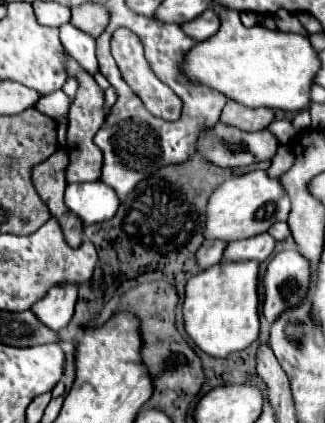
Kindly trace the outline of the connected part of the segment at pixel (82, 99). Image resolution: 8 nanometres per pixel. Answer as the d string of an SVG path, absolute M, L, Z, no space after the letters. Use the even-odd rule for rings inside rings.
M67 55L65 65L67 65L67 75L77 79L77 83L79 83L77 97L69 109L69 127L67 127L67 143L65 143L65 151L69 155L69 167L67 167L65 175L67 175L67 183L91 182L101 177L101 165L103 165L101 149L95 147L95 143L93 143L94 135L105 121L103 91L95 83L94 77L87 75L87 71L83 71L83 67L79 67L79 63L75 63L75 59L71 55ZM77 105L79 105L79 111L77 111Z

